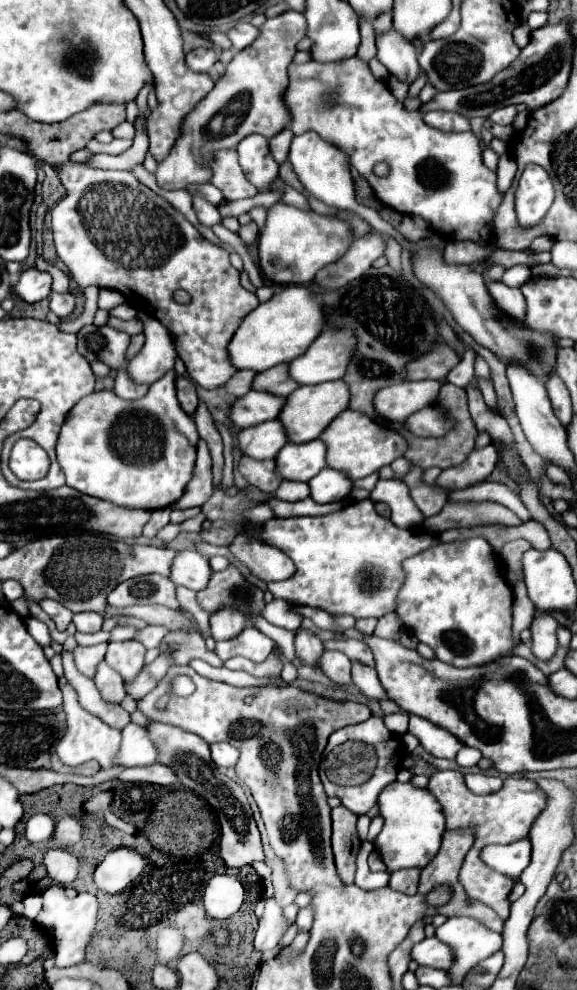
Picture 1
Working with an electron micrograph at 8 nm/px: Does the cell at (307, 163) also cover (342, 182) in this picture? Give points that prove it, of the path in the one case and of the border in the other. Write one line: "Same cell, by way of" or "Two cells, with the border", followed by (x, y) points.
Same cell, by way of (305, 168)

